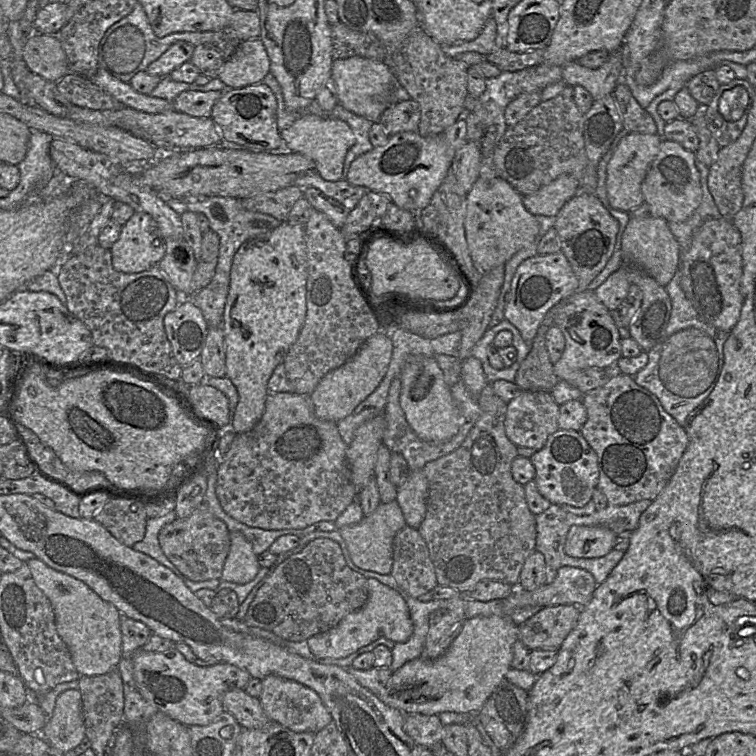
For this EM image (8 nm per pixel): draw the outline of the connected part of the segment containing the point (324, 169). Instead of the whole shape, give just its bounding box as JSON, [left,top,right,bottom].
[280,114,355,181]

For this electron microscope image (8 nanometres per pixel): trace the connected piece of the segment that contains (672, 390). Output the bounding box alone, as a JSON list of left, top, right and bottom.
[632,269,730,428]

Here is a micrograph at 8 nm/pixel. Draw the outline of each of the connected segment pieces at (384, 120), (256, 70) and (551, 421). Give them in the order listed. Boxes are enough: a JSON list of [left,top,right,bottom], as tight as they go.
[[378,99,420,136],[218,38,270,89],[506,391,559,451]]

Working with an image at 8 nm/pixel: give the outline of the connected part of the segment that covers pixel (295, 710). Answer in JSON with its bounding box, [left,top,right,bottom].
[259,675,332,734]

